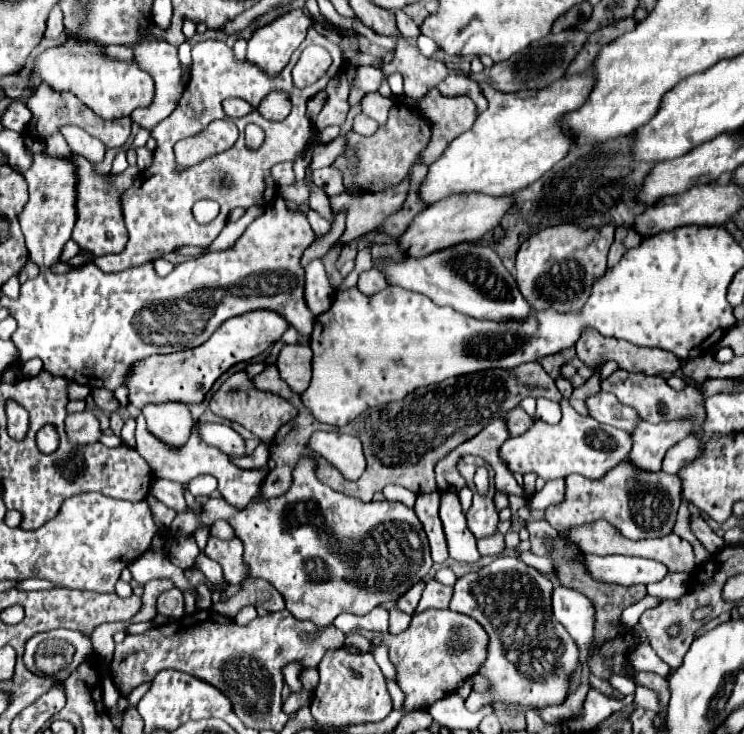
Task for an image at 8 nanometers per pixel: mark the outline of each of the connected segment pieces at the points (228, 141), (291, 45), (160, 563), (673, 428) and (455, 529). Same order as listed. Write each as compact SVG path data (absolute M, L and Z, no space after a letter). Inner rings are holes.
M231 119L213 121L199 135L183 139L183 141L179 141L175 145L175 157L177 157L179 167L197 165L203 159L229 149L231 145L235 145L237 135L239 135L237 127L235 127L235 123Z
M287 11L275 21L253 31L249 39L247 59L255 61L265 73L279 73L291 59L293 51L303 43L313 23L299 11Z
M147 551L143 553L141 557L137 557L131 565L129 565L129 571L133 575L133 581L135 583L149 583L151 579L163 579L163 577L171 577L175 581L175 585L182 591L191 591L198 599L198 592L191 583L187 583L185 579L185 573L183 569L175 567L165 553L153 553L153 551Z
M639 421L633 429L633 449L629 453L631 465L639 471L659 471L667 449L677 441L685 439L689 431L691 425L687 425L687 421L671 421L663 425Z
M441 493L439 515L443 521L445 535L447 535L449 557L461 563L469 563L469 565L477 563L481 559L481 553L477 551L475 537L467 527L465 513L461 509L457 493Z

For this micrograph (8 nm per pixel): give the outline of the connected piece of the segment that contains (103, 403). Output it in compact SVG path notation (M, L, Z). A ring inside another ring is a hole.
M92 388L90 395L96 405L107 412L115 412L121 406L113 393L107 389Z

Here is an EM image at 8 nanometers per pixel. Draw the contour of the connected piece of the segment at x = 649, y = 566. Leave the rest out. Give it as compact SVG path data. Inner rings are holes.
M585 555L587 569L597 581L611 581L619 583L627 581L627 585L635 583L655 583L661 581L667 575L667 569L659 565L657 561L651 559L641 559L641 557L595 557L595 555Z

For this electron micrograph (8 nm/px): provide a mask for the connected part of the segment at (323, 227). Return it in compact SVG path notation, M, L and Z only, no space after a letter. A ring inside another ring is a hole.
M309 208L309 210L307 211L307 217L317 238L323 236L330 230L331 224L327 222L325 219L323 219L313 209Z

